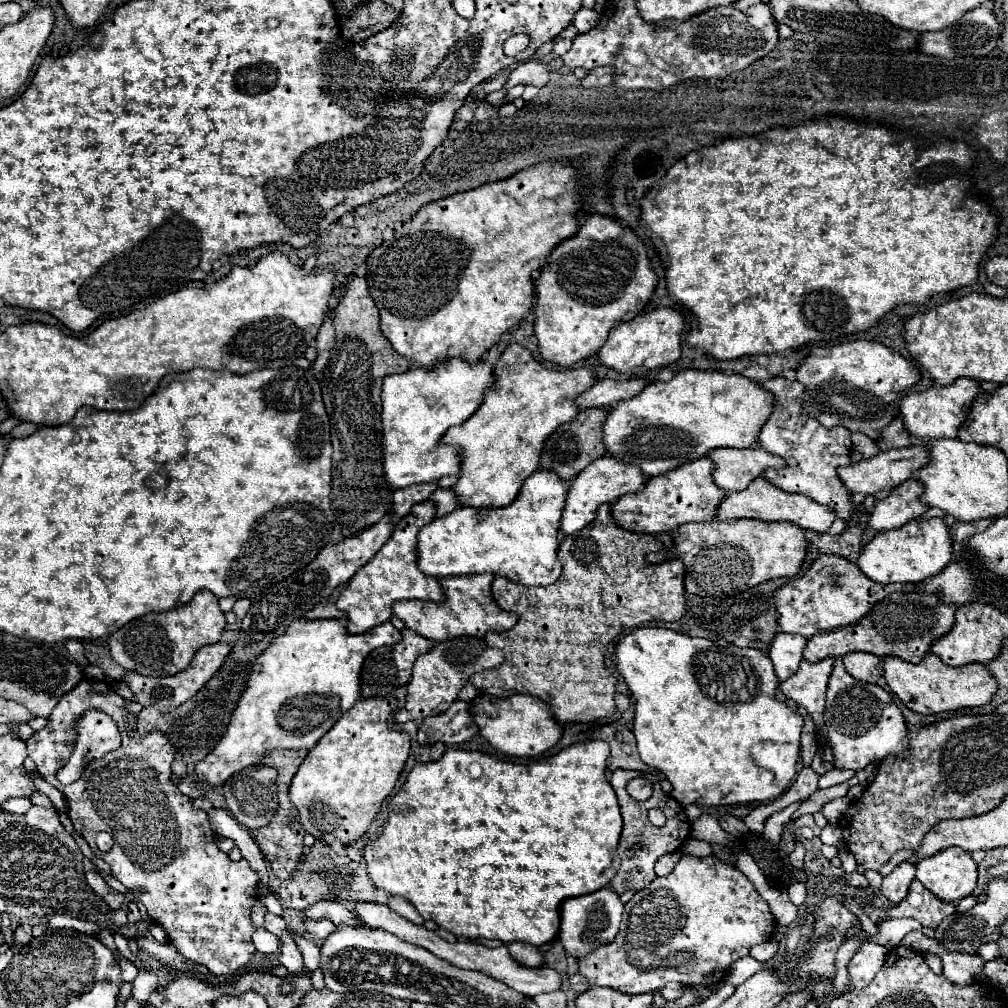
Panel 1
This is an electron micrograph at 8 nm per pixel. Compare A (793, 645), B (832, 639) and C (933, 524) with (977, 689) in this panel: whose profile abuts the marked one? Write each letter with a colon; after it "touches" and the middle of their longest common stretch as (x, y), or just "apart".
A: apart
B: touches (905, 660)
C: apart

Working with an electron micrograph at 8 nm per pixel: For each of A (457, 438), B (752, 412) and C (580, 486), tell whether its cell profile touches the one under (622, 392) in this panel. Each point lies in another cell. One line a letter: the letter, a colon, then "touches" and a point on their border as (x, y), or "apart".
A: touches (582, 393)
B: touches (631, 397)
C: apart

